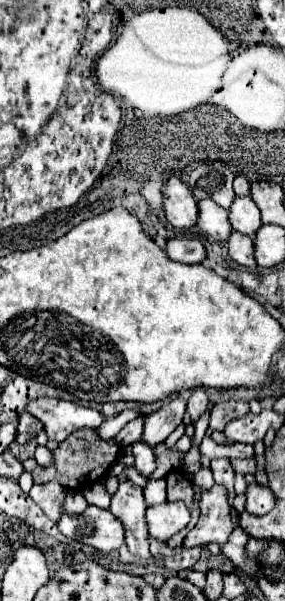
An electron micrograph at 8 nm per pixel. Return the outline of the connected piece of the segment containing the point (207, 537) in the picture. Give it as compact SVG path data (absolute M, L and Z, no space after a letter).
M214 483L210 489L200 489L200 509L200 521L186 535L184 545L194 547L206 543L226 543L226 539L234 531L234 523L230 519L228 491L218 483Z

